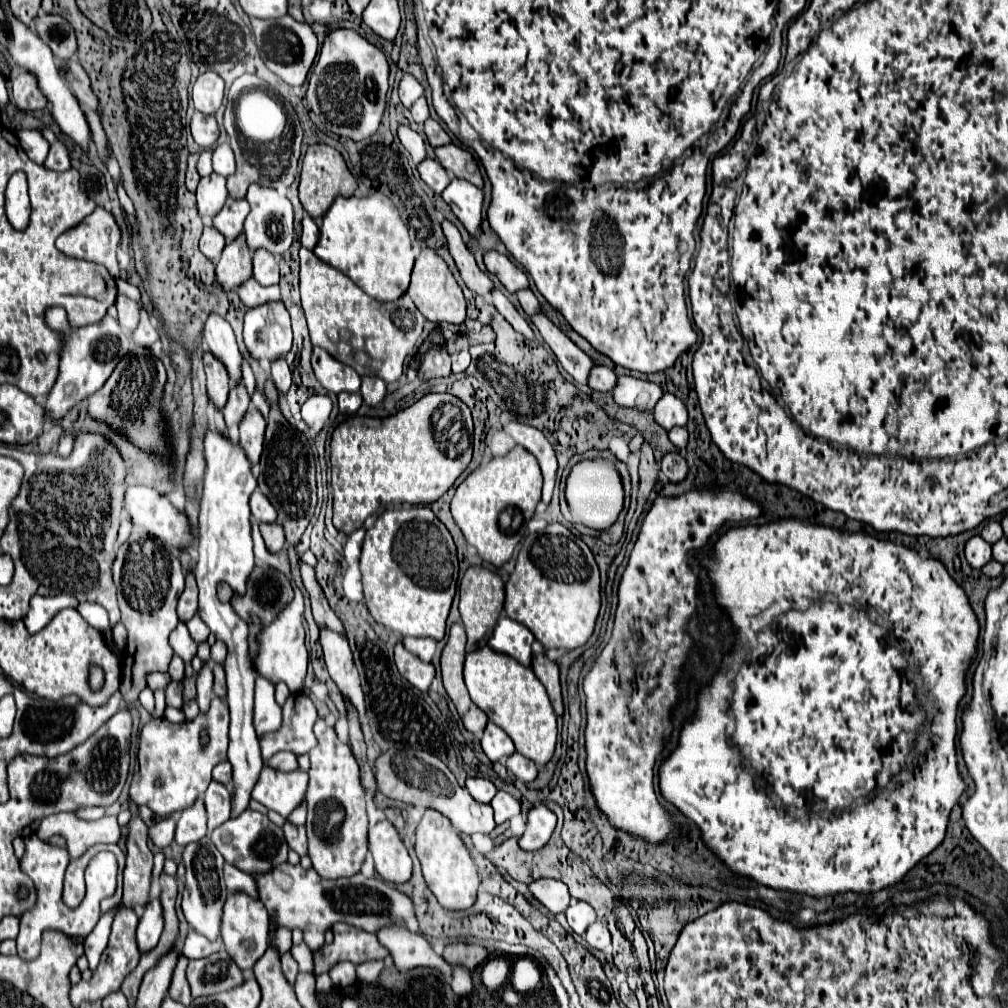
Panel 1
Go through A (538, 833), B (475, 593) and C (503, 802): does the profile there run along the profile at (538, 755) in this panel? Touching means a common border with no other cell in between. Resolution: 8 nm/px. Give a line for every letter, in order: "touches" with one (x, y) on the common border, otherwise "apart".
A: apart
B: touches (477, 648)
C: apart

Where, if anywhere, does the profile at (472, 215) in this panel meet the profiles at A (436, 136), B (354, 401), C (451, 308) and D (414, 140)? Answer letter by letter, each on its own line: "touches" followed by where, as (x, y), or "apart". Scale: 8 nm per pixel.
A: apart
B: apart
C: apart
D: apart

